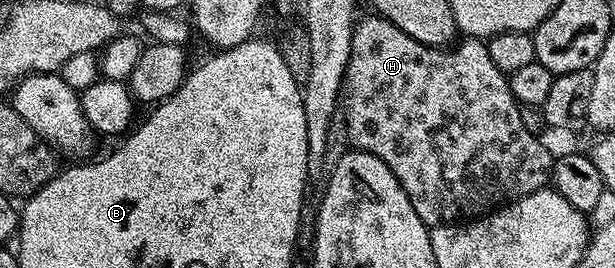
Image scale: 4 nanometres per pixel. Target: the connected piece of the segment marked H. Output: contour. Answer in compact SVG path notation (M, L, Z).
M361 17L352 28L348 99L342 102L344 133L355 149L378 156L394 172L425 226L460 224L549 185L554 154L524 123L522 107L510 92L508 75L490 60L487 41L465 37L451 48L427 46L414 36L406 36L390 20L371 17Z

